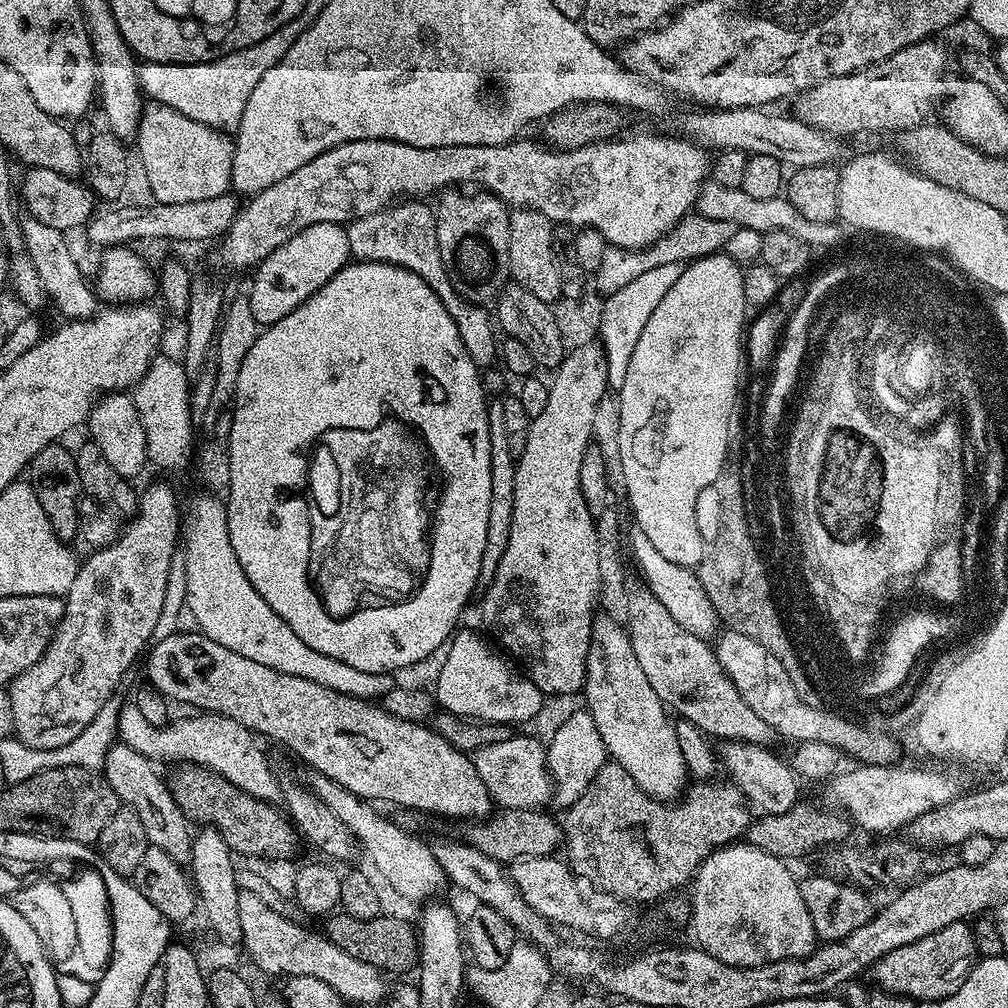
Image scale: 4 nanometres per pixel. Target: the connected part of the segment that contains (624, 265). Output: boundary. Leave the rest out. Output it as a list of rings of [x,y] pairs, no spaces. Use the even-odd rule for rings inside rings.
[[[699,214],[683,216],[662,238],[658,238],[647,248],[614,248],[609,247],[602,257],[602,266],[594,273],[594,280],[604,294],[621,290],[633,282],[634,278],[657,269],[658,266],[670,263],[687,265],[693,260],[700,260],[703,256],[714,256],[725,251],[727,242],[733,237],[737,227],[730,222],[718,222],[718,218],[706,218]]]

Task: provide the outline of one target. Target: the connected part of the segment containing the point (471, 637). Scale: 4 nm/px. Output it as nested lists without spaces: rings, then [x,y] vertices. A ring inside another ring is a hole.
[[[459,632],[451,637],[443,653],[445,656],[440,664],[440,673],[436,676],[434,695],[437,705],[443,711],[453,712],[455,716],[485,720],[491,724],[511,726],[534,719],[546,703],[539,686],[523,671],[515,672],[503,660],[505,657],[499,651],[496,653],[478,633]]]

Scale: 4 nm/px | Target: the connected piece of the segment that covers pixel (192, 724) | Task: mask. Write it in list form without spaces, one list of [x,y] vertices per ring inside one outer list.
[[[135,702],[125,703],[121,710],[120,717],[117,722],[116,735],[119,743],[130,746],[134,750],[138,750],[143,756],[148,757],[153,762],[161,762],[160,760],[180,760],[176,762],[191,762],[196,766],[209,768],[210,771],[224,776],[234,786],[238,786],[244,792],[249,792],[251,796],[255,796],[257,800],[267,800],[276,802],[281,799],[282,787],[276,781],[276,776],[272,773],[272,768],[268,765],[268,760],[264,757],[264,752],[259,748],[257,737],[250,730],[246,730],[246,726],[238,726],[238,722],[234,722],[234,718],[226,718],[225,716],[213,716],[211,714],[188,714],[185,720],[173,719],[164,727],[151,725],[146,722],[145,715],[138,710]]]

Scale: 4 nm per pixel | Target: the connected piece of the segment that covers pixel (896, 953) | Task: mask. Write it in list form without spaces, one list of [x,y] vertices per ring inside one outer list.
[[[967,921],[951,923],[917,942],[892,950],[871,969],[875,985],[883,991],[908,996],[917,1002],[949,997],[968,976],[977,959],[976,938],[970,927]]]

